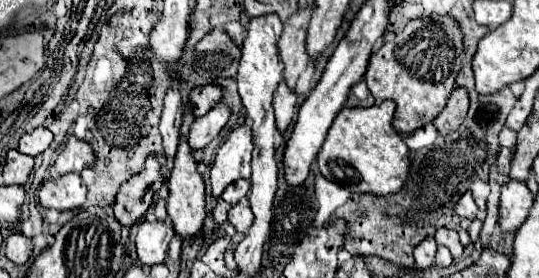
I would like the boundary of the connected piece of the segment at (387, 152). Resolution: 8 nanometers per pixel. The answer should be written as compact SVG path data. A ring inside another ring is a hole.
M383 100L369 108L343 108L333 120L323 142L323 148L317 156L321 174L327 180L345 186L357 194L373 192L377 196L385 196L389 192L401 190L409 174L409 150L405 138L391 126L393 112L393 100ZM351 166L359 172L359 176L351 176Z

